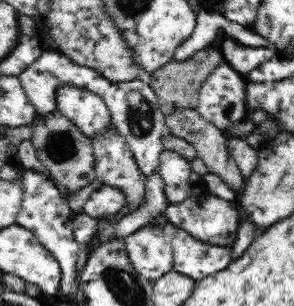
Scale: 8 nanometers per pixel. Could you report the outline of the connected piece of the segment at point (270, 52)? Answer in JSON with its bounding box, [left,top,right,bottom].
[219,37,277,76]

